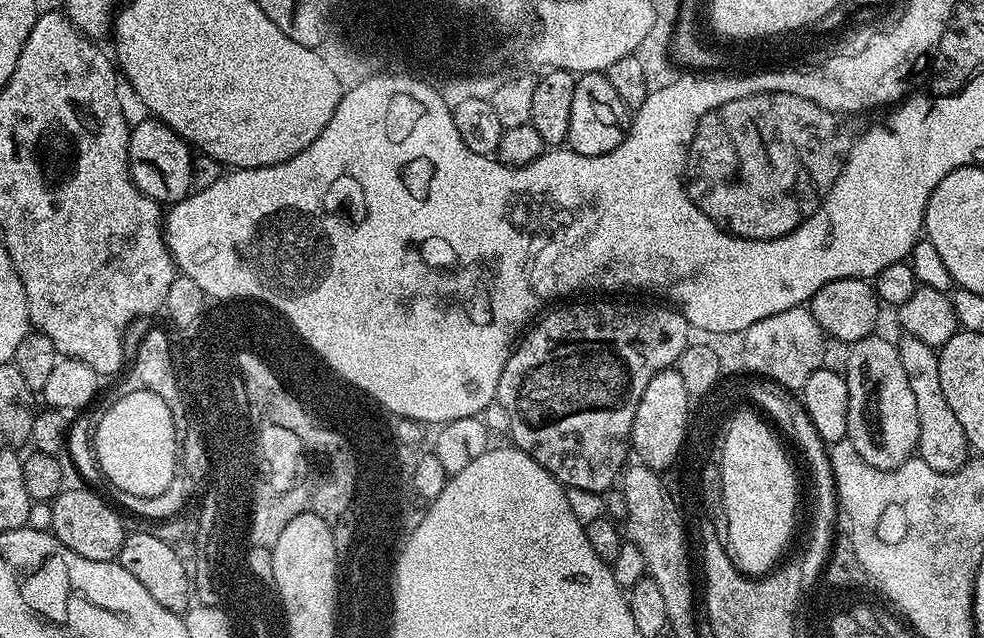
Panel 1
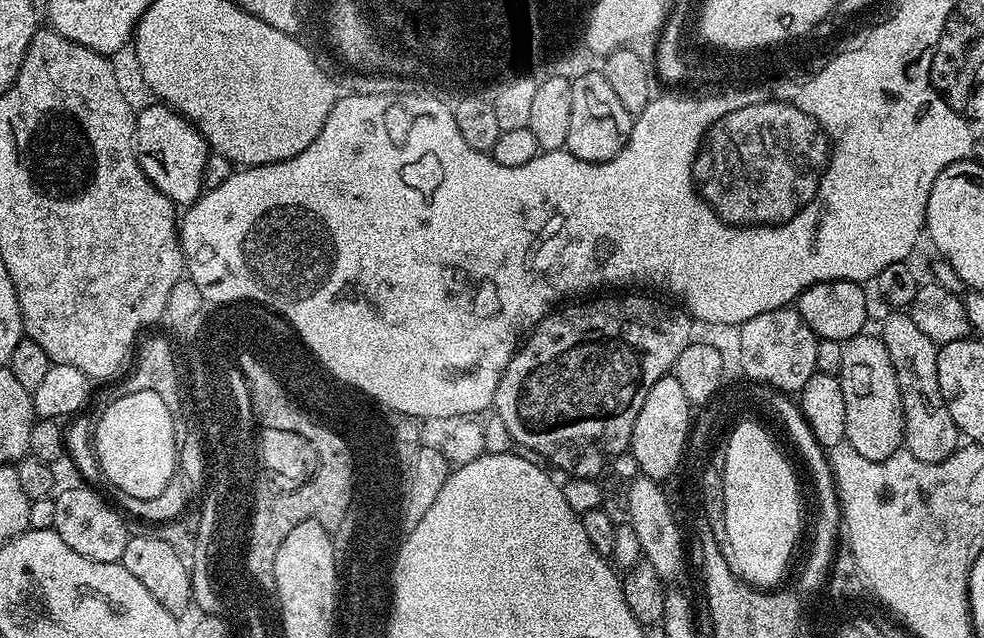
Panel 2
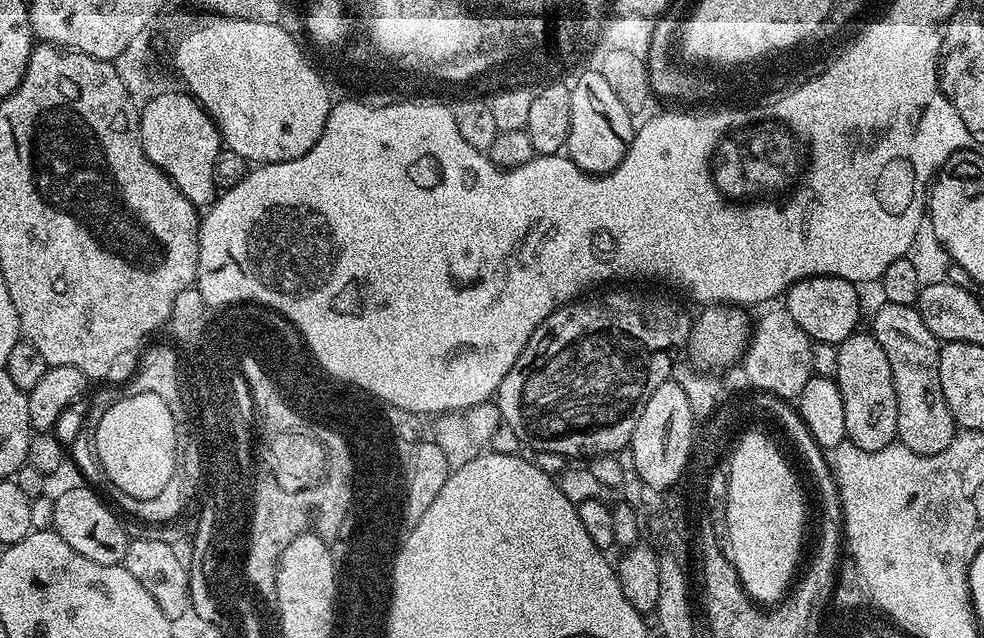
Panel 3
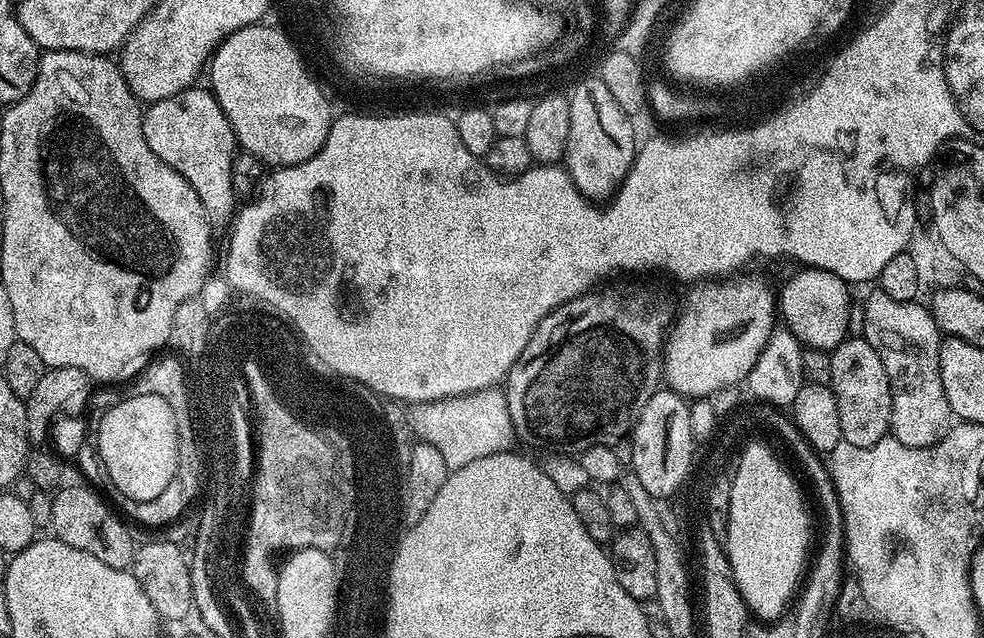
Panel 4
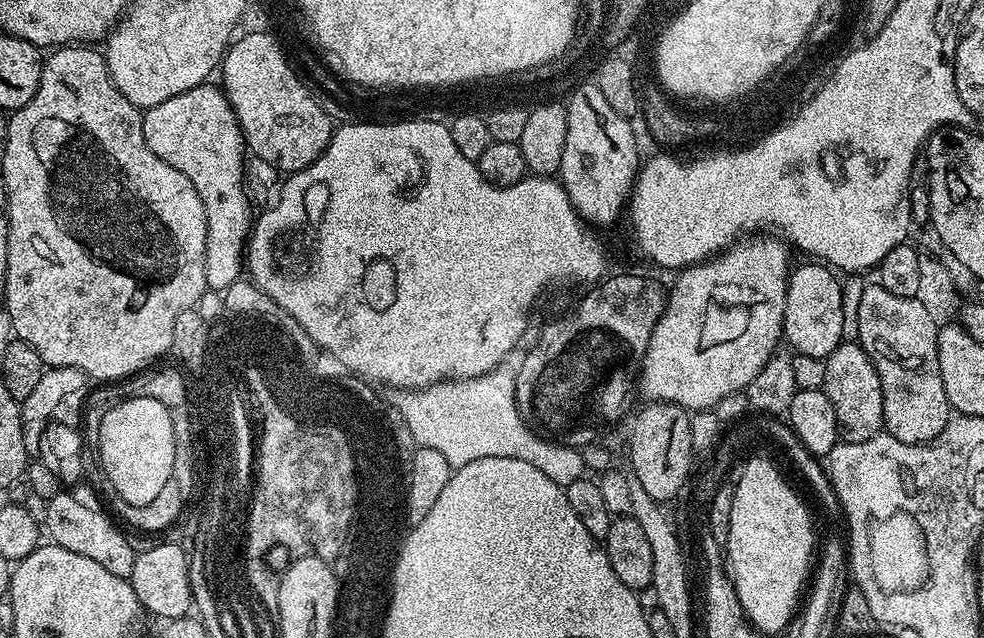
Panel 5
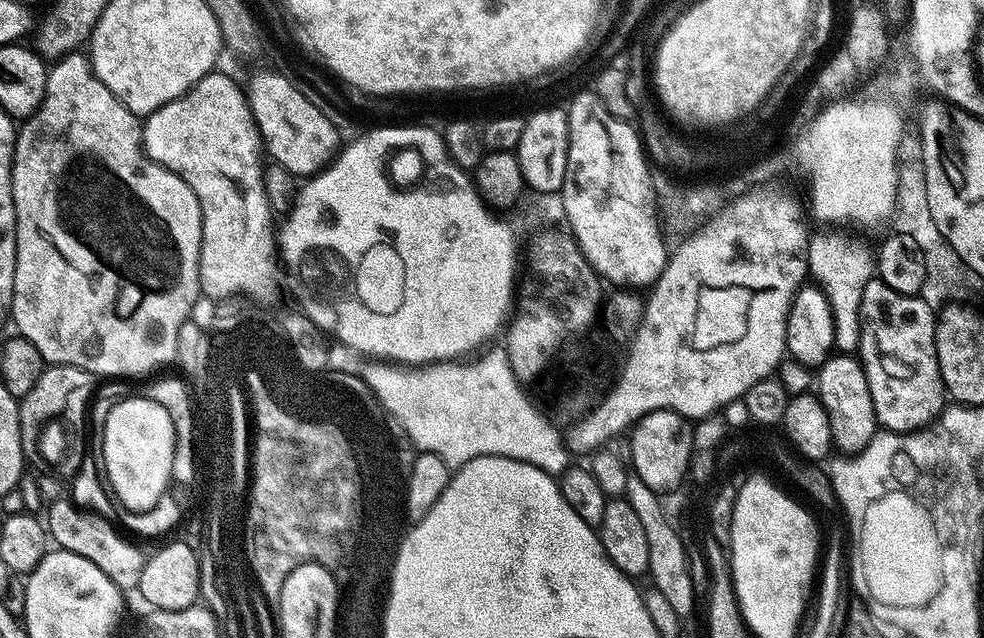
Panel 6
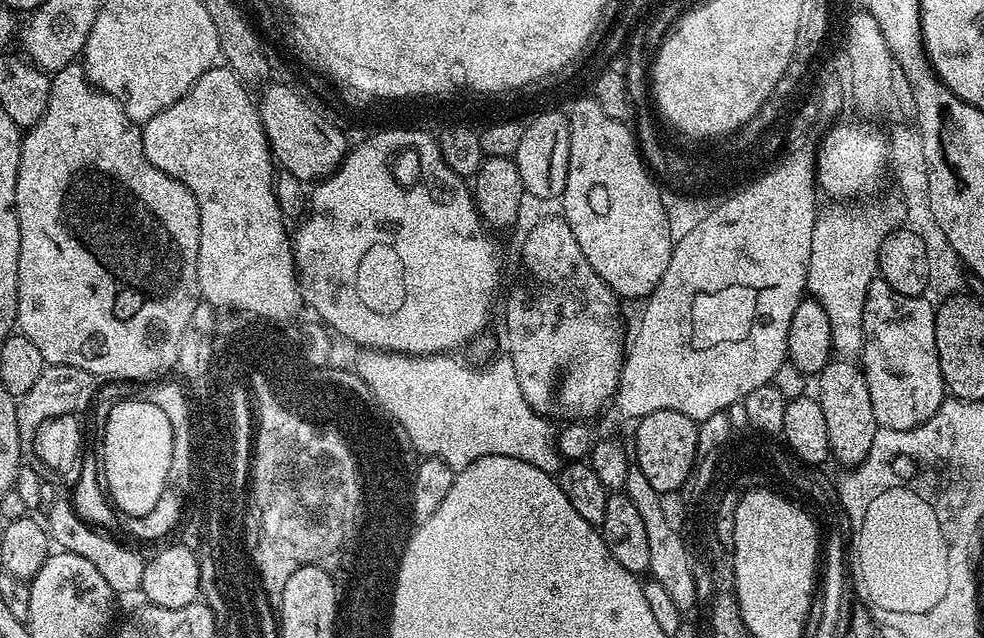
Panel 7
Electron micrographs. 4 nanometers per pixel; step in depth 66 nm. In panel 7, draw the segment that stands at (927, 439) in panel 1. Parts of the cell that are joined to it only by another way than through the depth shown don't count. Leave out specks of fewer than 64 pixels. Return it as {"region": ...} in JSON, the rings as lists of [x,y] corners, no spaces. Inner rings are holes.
{"region":[[[874,278],[868,283],[862,313],[862,371],[870,390],[870,406],[874,406],[874,418],[880,428],[905,432],[922,426],[945,401],[946,389],[934,338],[935,325],[936,308],[931,299],[898,294],[898,290],[894,290],[894,286],[890,286],[883,278]]]}

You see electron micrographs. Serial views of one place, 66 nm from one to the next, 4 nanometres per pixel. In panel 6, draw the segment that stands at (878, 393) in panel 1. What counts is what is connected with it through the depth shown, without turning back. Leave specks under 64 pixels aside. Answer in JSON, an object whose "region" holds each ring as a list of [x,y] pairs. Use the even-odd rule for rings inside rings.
{"region":[[[833,354],[819,365],[814,376],[814,388],[830,418],[833,445],[844,454],[861,452],[878,431],[874,398],[870,396],[870,382],[866,380],[863,364],[855,355]]]}

